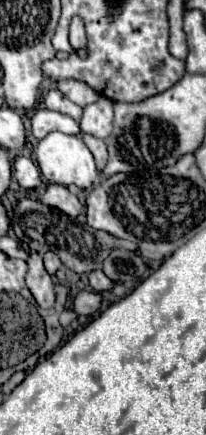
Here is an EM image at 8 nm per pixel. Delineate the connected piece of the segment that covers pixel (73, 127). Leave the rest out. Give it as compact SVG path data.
M48 108L36 110L36 114L32 116L32 134L36 138L44 138L52 130L60 130L64 134L78 136L80 124L74 118L70 118L62 112L56 112L56 110L48 110Z

